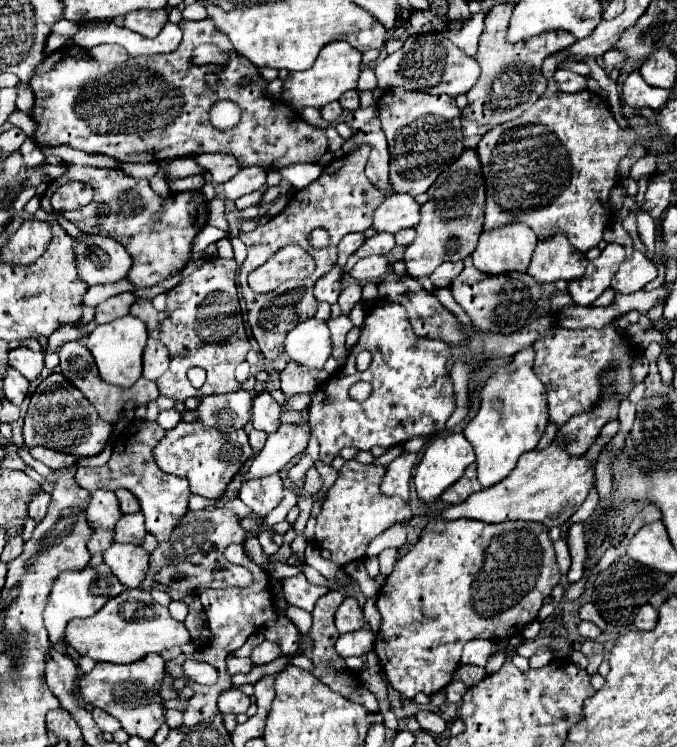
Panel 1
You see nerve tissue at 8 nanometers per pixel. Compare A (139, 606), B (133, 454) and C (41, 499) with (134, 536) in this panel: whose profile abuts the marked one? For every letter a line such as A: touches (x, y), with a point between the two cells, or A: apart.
A: apart
B: touches (144, 521)
C: apart

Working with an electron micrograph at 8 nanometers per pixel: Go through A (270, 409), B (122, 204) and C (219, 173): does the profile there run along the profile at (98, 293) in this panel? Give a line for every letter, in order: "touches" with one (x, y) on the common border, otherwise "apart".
A: apart
B: touches (131, 282)
C: apart

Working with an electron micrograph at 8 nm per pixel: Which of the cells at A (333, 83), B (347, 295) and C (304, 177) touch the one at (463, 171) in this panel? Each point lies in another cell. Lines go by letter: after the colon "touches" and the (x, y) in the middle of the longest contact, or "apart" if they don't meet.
A: apart
B: apart
C: apart

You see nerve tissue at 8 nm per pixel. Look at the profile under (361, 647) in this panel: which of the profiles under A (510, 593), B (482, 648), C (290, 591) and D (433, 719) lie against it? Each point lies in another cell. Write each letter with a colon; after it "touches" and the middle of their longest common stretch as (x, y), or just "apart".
A: touches (374, 641)
B: apart
C: apart
D: apart

